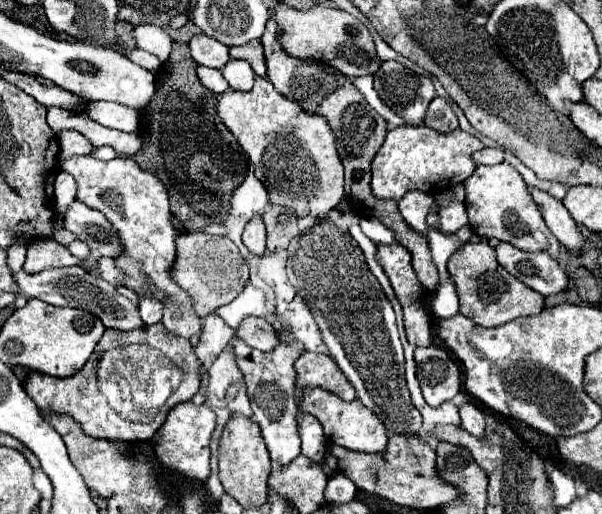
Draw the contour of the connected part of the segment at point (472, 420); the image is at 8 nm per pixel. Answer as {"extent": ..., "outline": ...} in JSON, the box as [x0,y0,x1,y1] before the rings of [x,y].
{"extent":[459,404,485,438],"outline":[[[465,404],[461,406],[459,412],[461,412],[461,428],[467,430],[475,438],[483,438],[485,436],[485,416],[481,414],[481,410],[477,410],[473,404]]]}

